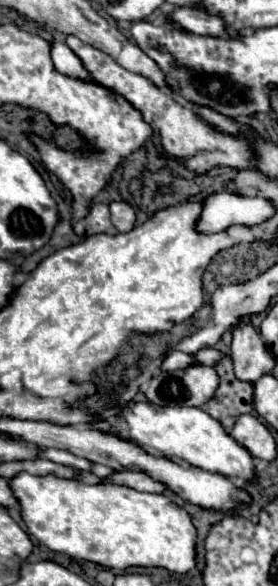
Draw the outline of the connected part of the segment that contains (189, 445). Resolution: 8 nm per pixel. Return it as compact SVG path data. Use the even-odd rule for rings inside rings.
M150 401L130 403L126 407L126 413L122 415L122 421L128 423L130 437L136 443L140 443L142 447L154 449L170 459L188 461L194 467L220 473L220 475L232 475L242 479L254 477L250 453L244 447L240 447L222 429L222 425L200 407L186 407L186 405L170 407L170 405L154 405Z

